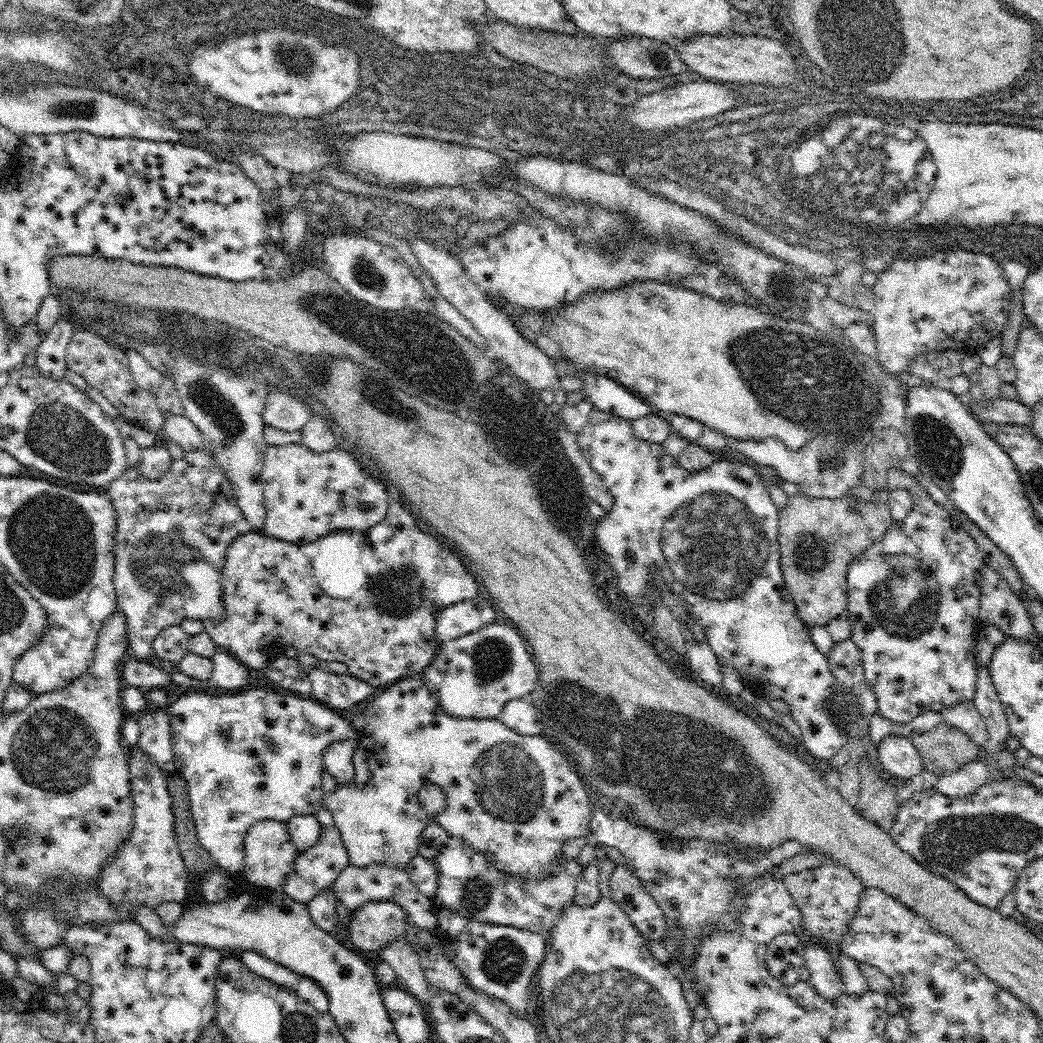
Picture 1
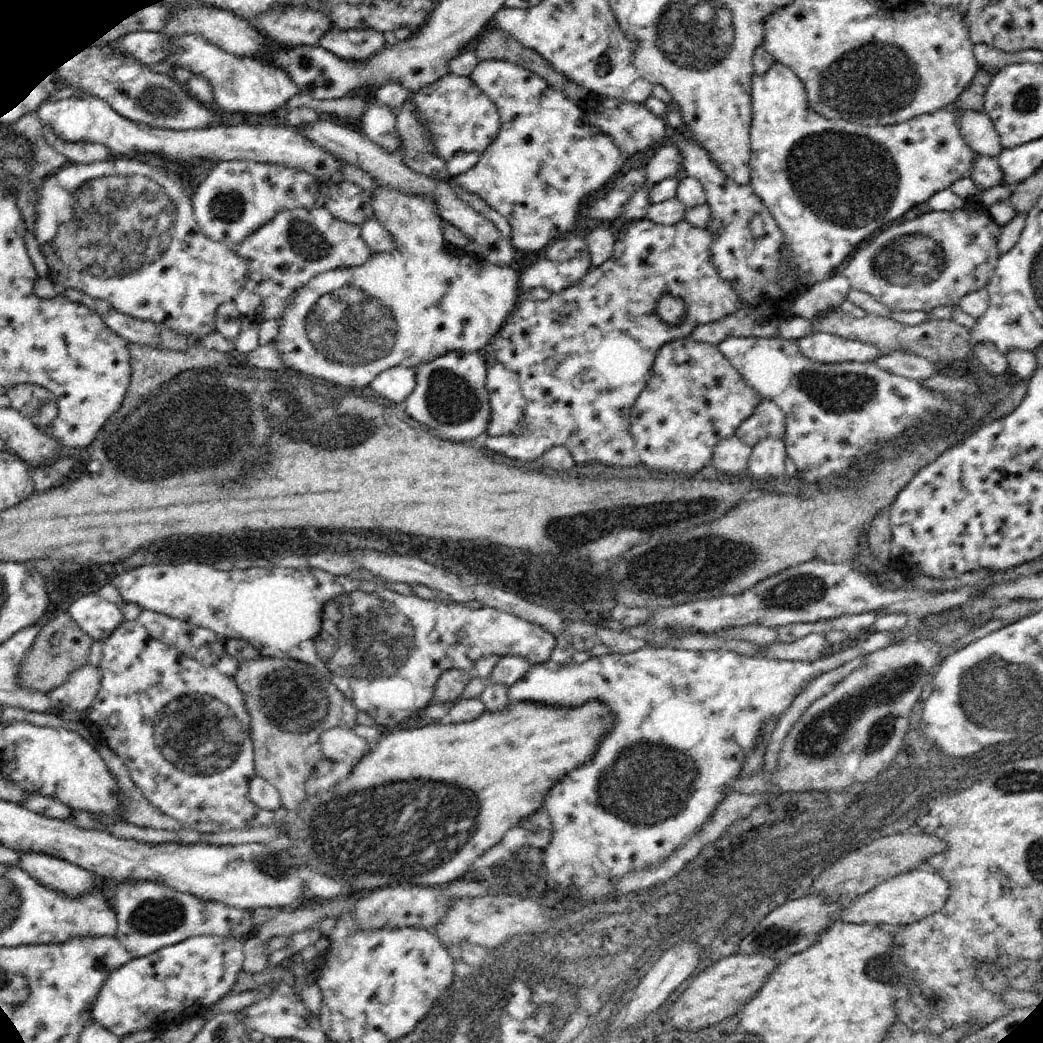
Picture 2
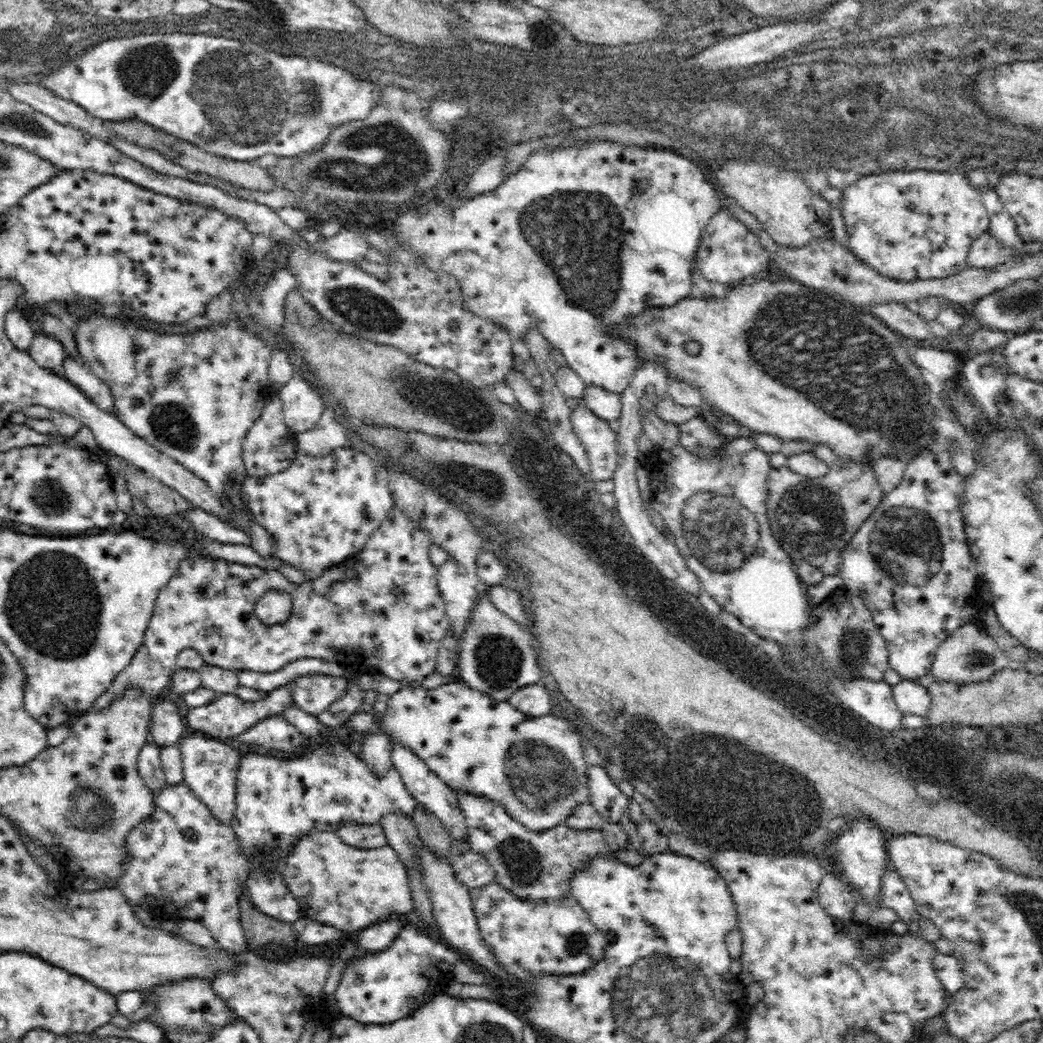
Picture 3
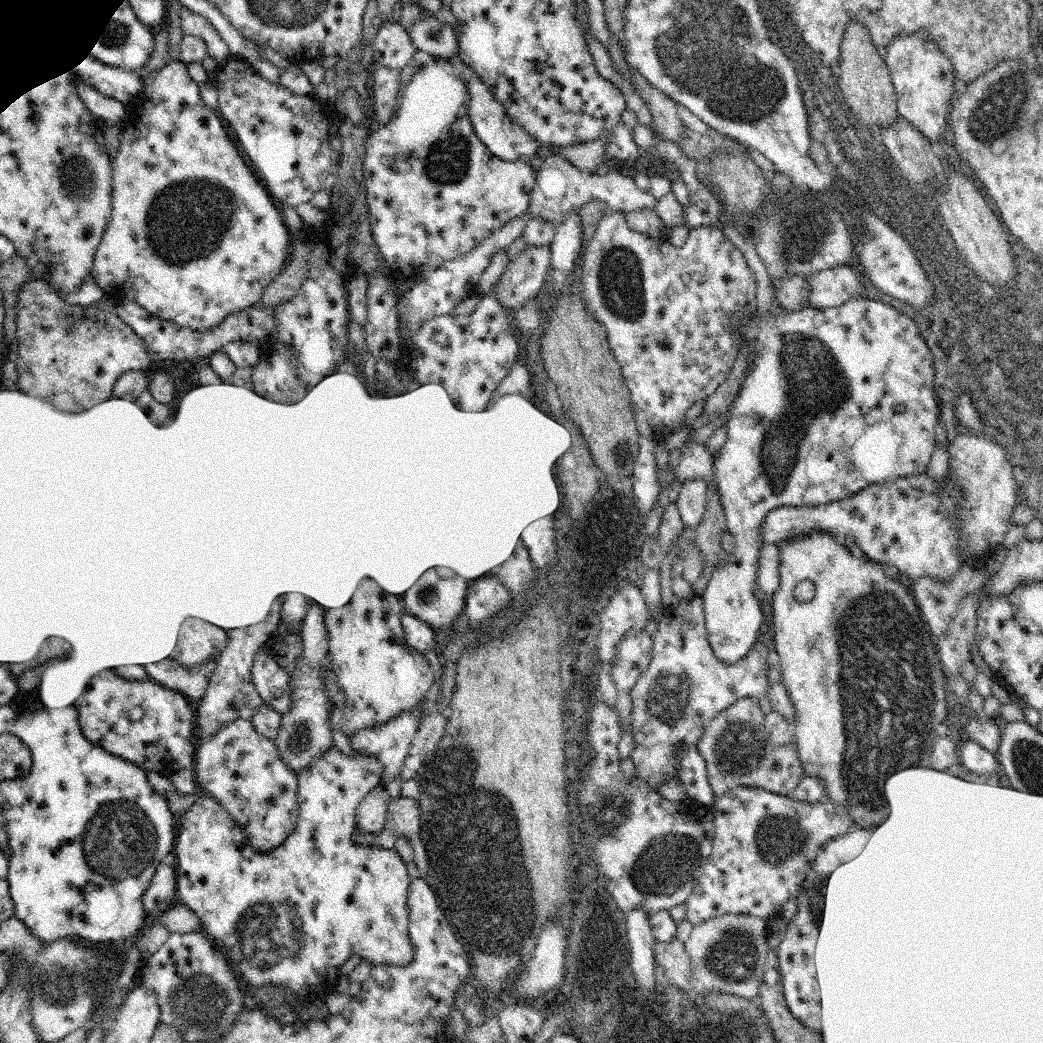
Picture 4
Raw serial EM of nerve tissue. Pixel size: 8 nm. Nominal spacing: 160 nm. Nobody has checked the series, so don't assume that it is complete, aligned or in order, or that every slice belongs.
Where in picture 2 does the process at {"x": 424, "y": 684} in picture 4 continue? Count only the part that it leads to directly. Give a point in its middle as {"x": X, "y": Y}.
{"x": 420, "y": 300}

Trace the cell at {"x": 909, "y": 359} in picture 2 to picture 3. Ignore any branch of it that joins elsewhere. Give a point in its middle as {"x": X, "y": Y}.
{"x": 76, "y": 371}

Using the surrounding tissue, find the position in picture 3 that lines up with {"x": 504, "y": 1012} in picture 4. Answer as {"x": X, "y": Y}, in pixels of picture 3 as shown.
{"x": 863, "y": 869}

